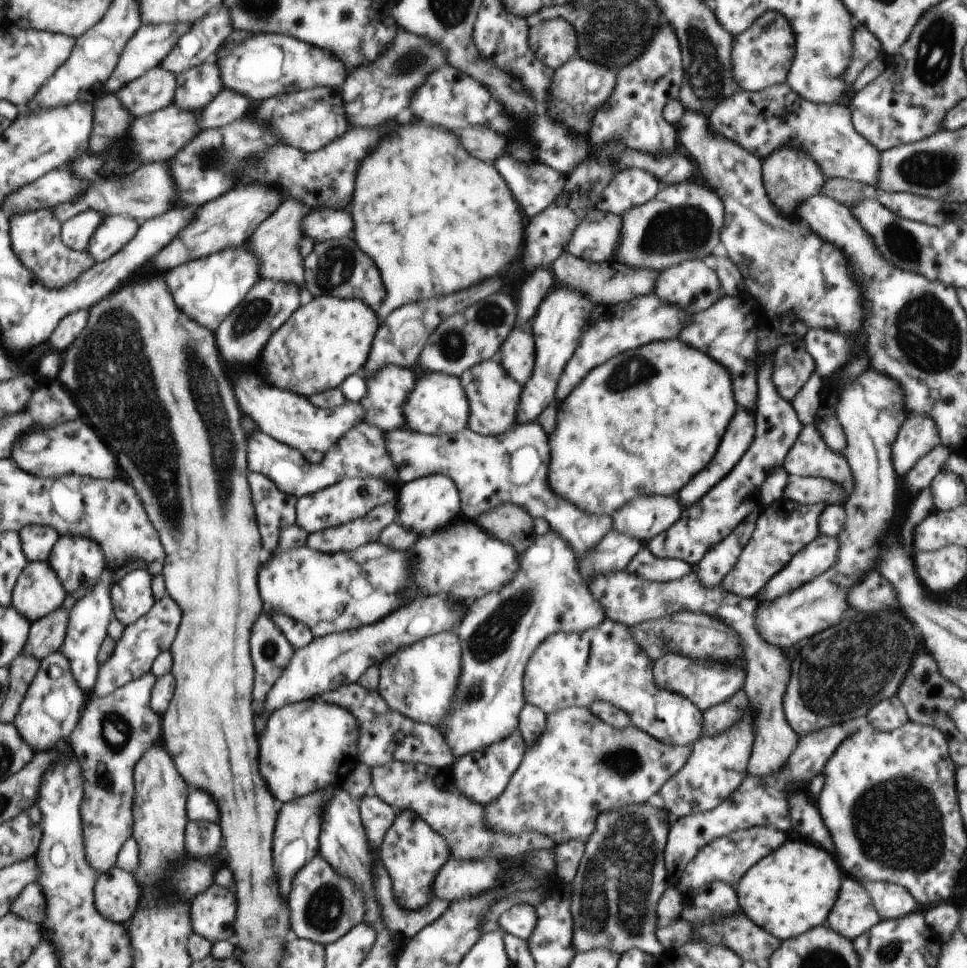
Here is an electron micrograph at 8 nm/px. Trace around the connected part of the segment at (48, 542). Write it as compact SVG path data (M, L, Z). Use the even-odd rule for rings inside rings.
M42 525L24 527L18 533L21 540L21 547L29 562L48 562L52 550L60 538L57 529L43 527Z

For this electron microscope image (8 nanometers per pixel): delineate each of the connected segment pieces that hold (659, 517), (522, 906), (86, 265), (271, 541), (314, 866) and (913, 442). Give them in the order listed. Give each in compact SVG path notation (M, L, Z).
M642 495L628 501L613 518L613 528L639 538L645 545L679 521L683 506L678 496Z
M518 903L502 913L499 926L504 932L529 940L537 925L536 909L528 903Z
M38 209L15 215L9 219L9 224L12 227L13 251L21 263L30 269L32 277L49 289L62 290L98 263L88 250L74 251L64 243L61 239L61 222L50 210Z
M250 472L253 487L253 502L258 514L258 528L262 530L262 540L268 554L279 546L281 532L295 524L297 498L282 492L264 473Z
M320 856L314 857L310 864L306 864L294 878L294 886L290 889L290 896L287 901L290 907L291 936L299 939L310 939L315 943L326 947L344 936L354 926L365 919L365 897L361 895L361 889L345 876L338 874L329 862Z
M912 415L902 423L892 445L892 462L898 476L904 476L925 454L941 444L937 424L927 416Z

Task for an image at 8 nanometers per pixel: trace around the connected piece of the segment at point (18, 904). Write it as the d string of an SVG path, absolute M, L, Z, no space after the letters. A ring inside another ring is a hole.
M36 882L30 883L24 888L14 902L11 912L18 918L40 925L44 922L47 906L46 894L41 885Z

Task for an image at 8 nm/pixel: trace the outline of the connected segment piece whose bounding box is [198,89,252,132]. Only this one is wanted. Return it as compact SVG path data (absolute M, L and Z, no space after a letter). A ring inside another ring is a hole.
M228 89L222 90L212 103L198 112L200 114L200 132L220 128L241 119L246 116L250 103L252 101L240 93Z

